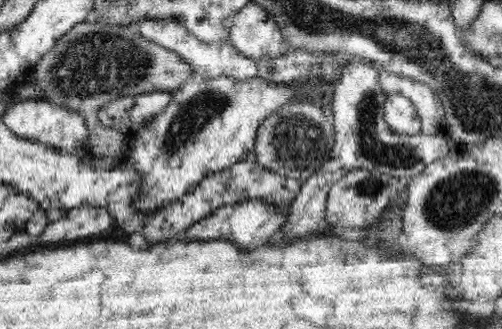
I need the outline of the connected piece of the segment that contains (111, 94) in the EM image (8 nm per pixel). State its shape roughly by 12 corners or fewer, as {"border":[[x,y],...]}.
{"border":[[83,21],[26,82],[84,116],[91,156],[126,154],[100,123],[122,96],[195,79],[130,25]]}

